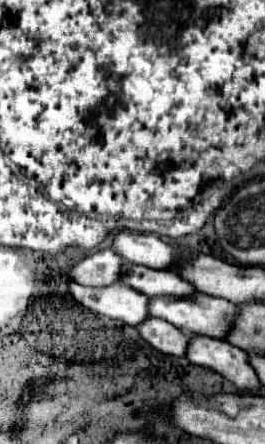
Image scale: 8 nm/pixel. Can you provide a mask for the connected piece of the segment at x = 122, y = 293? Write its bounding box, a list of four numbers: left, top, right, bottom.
[69,281,149,325]

